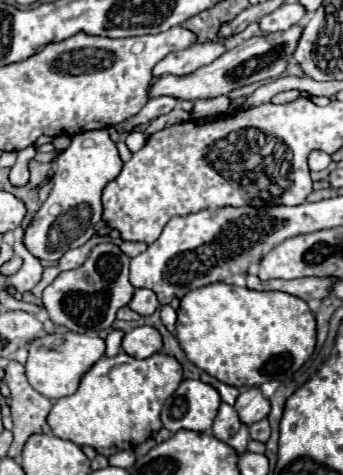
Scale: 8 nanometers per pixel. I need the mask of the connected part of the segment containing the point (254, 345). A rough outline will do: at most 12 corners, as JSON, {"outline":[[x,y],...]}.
{"outline":[[213,282],[175,336],[235,388],[283,382],[315,348],[305,300]]}

